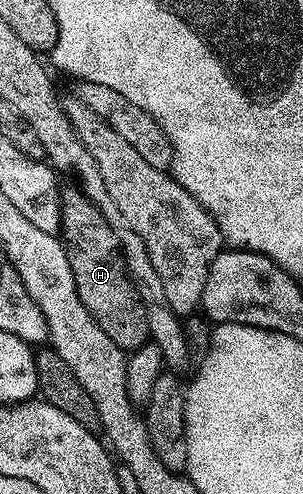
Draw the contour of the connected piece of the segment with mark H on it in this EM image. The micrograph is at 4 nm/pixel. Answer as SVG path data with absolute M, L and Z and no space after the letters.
M63 186L62 193L62 230L60 238L66 246L68 265L72 265L72 273L76 281L76 289L80 293L80 301L84 301L84 309L92 313L96 325L116 341L116 345L129 353L145 345L150 339L148 317L144 313L144 305L134 288L134 282L126 271L126 263L122 260L122 250L118 247L118 238L114 236L112 225L104 221L104 213L88 201L81 187Z

